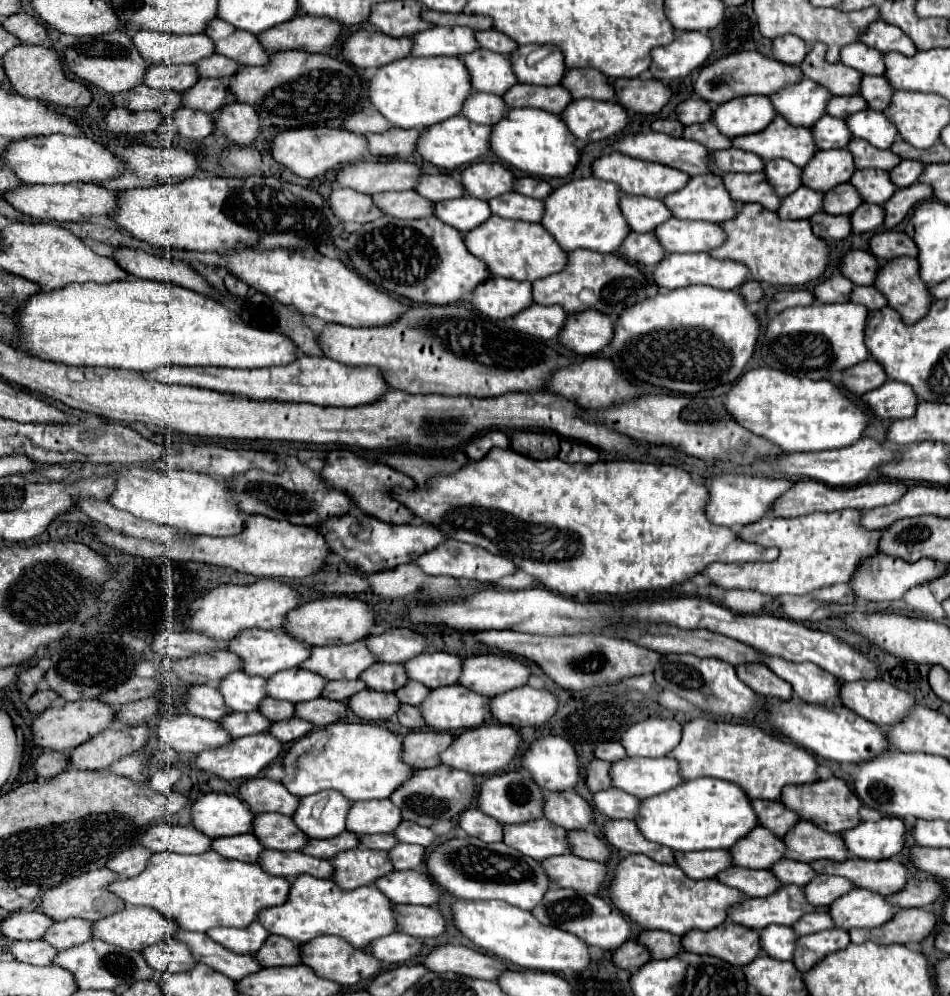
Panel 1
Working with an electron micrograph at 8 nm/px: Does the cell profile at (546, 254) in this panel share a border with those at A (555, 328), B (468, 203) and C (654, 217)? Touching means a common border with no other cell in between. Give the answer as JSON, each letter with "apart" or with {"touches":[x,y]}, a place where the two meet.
{"A":"apart","B":{"touches":[478,225]},"C":"apart"}

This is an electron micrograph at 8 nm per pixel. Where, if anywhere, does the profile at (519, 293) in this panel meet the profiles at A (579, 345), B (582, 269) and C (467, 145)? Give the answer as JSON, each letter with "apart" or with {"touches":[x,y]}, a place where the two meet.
{"A":"apart","B":{"touches":[532,292]},"C":"apart"}

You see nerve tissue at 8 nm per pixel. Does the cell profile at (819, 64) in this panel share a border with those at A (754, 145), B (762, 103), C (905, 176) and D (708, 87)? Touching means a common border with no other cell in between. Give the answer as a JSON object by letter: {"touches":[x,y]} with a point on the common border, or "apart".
{"A":"apart","B":"apart","C":"apart","D":{"touches":[801,71]}}

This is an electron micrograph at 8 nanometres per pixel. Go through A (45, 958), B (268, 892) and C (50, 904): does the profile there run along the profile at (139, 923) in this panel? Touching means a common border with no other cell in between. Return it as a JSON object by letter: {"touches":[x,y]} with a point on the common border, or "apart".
{"A":"apart","B":{"touches":[157,911]},"C":{"touches":[110,914]}}

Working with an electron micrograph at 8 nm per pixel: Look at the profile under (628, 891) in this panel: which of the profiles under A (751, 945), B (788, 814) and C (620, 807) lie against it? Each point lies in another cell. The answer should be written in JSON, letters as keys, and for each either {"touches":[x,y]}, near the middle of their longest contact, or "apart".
{"A":{"touches":[703,930]},"B":"apart","C":"apart"}

